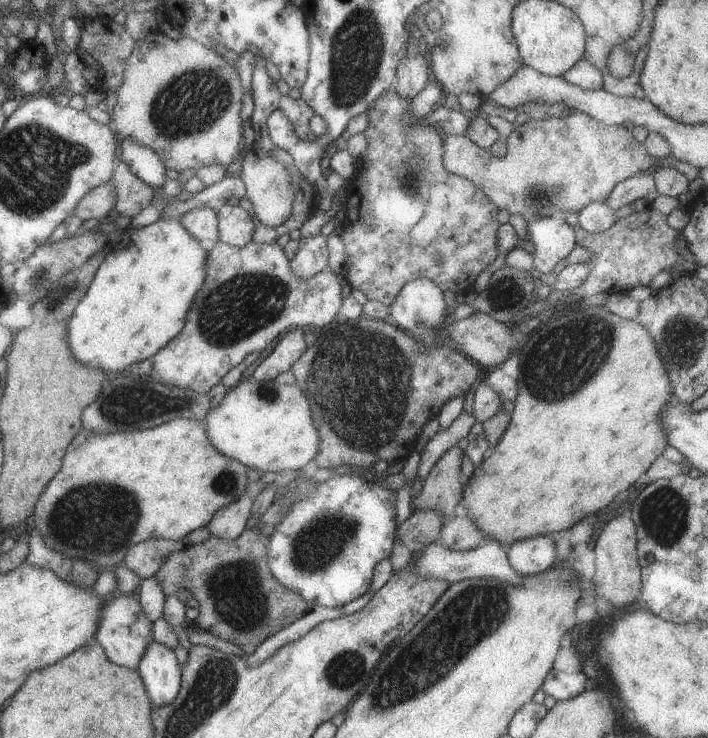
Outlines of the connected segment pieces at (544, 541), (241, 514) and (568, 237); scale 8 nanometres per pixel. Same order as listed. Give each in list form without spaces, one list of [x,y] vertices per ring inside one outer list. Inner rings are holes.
[[[543,535],[517,540],[515,544],[502,544],[510,568],[521,576],[539,574],[555,562],[555,542]]]
[[[258,481],[247,482],[245,492],[232,502],[218,508],[213,512],[211,520],[206,524],[210,536],[217,536],[223,540],[235,540],[245,528],[245,524],[251,517],[251,506],[255,496],[263,490],[265,483]]]
[[[561,215],[533,220],[526,226],[526,238],[533,244],[532,264],[541,273],[553,272],[553,266],[563,260],[576,244],[573,228]]]

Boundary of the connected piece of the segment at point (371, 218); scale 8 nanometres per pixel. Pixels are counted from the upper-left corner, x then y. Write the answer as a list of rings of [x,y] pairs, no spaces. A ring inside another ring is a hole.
[[[391,87],[366,110],[369,120],[363,131],[365,152],[356,162],[355,178],[346,189],[346,205],[341,223],[343,232],[338,234],[347,254],[340,274],[351,287],[361,290],[366,300],[378,300],[387,307],[403,285],[414,278],[429,279],[442,292],[469,292],[479,272],[498,255],[495,238],[500,225],[495,219],[498,208],[467,178],[451,174],[443,168],[441,138],[436,130],[421,122],[423,117],[411,120],[407,112],[409,104],[411,99],[399,98]]]

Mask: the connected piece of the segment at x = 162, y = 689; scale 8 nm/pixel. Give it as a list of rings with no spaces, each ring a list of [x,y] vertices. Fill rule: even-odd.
[[[152,639],[147,644],[136,671],[155,708],[169,704],[177,696],[182,668],[173,654],[173,649],[165,644],[159,644]]]

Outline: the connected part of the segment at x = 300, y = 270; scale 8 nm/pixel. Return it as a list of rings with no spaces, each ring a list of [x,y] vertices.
[[[322,234],[298,240],[299,248],[295,256],[288,260],[291,272],[297,278],[307,280],[325,268],[328,263],[326,240],[326,236]]]

